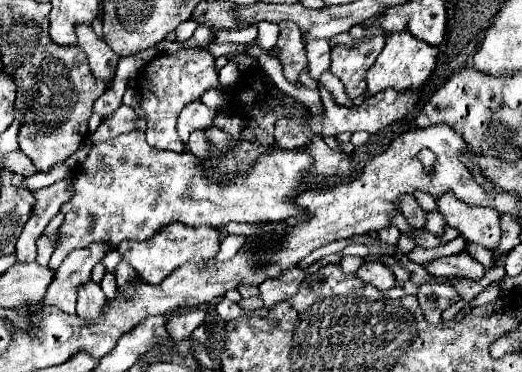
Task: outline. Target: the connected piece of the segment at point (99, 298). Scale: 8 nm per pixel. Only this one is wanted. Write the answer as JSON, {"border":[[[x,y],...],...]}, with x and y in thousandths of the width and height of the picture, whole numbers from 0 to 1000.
{"border":[[[170,755],[167,766],[155,766],[151,777],[155,782],[151,782],[151,804],[148,804],[148,847],[155,858],[167,858],[170,868],[193,858],[197,831],[205,820],[205,804],[201,804],[193,772],[186,761]]]}

